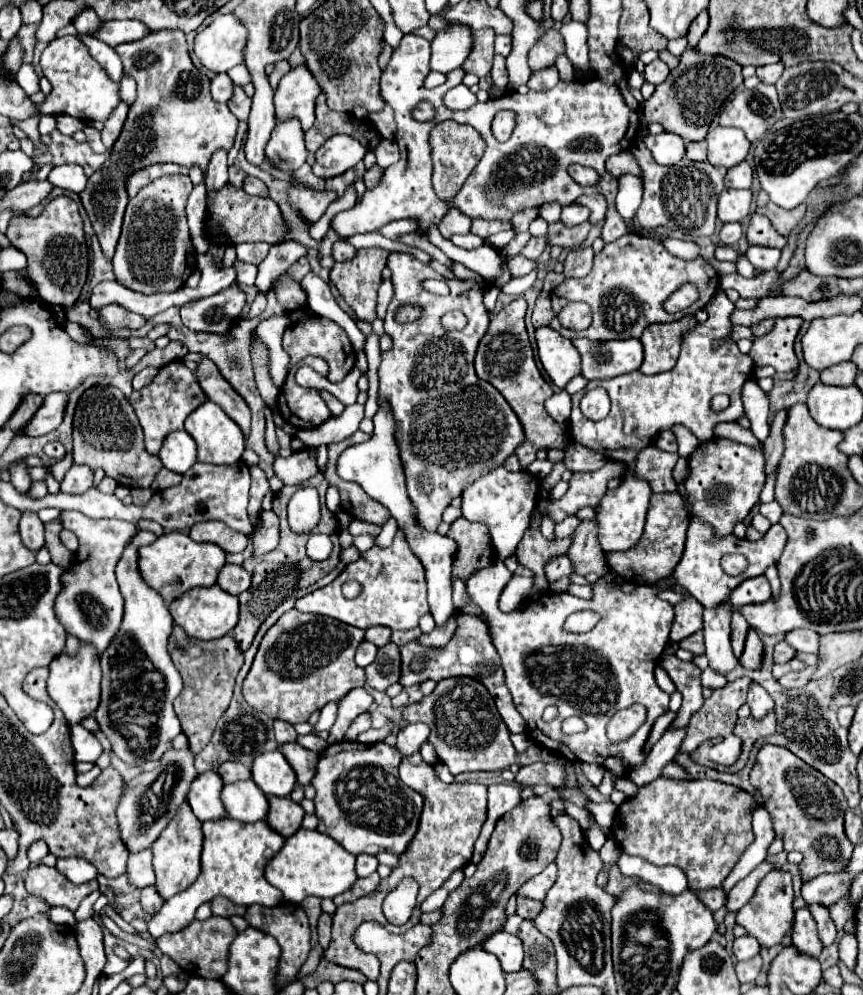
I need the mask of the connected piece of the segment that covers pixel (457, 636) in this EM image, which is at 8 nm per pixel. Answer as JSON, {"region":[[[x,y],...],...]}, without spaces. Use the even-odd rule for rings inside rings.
{"region":[[[457,614],[456,621],[458,624],[453,638],[449,640],[447,646],[439,648],[439,650],[431,650],[431,648],[423,648],[417,642],[409,642],[405,646],[399,648],[401,652],[401,678],[399,684],[401,686],[411,686],[417,682],[425,682],[425,680],[443,680],[443,678],[457,678],[457,676],[471,676],[479,682],[483,682],[483,686],[489,690],[489,694],[495,698],[497,710],[503,716],[507,728],[515,734],[515,732],[525,732],[525,722],[523,716],[515,710],[513,702],[511,702],[511,694],[507,690],[505,684],[505,674],[499,662],[499,654],[495,652],[495,646],[489,638],[487,625],[477,616],[467,614]]]}

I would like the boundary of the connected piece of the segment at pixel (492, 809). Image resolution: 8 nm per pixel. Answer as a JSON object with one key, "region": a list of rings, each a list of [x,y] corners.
{"region":[[[505,784],[489,786],[489,812],[487,812],[487,820],[483,824],[483,830],[481,830],[481,834],[479,834],[477,842],[475,842],[475,852],[473,852],[471,862],[477,864],[481,860],[483,852],[487,848],[487,842],[489,842],[489,836],[491,836],[491,832],[495,828],[495,822],[505,812],[509,812],[511,808],[515,808],[521,802],[519,794],[521,794],[521,788],[517,788],[517,786],[513,788],[511,784],[507,784],[507,786]]]}

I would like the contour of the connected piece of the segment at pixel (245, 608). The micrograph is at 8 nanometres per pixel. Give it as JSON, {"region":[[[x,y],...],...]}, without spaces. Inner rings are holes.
{"region":[[[322,472],[317,473],[317,483],[314,487],[318,490],[321,500],[321,520],[319,524],[311,530],[311,532],[305,532],[305,534],[297,534],[289,528],[289,522],[287,522],[287,502],[291,498],[291,494],[295,490],[299,490],[301,486],[283,486],[275,498],[273,498],[273,512],[279,516],[281,520],[281,538],[279,538],[279,546],[269,552],[269,554],[263,554],[261,558],[251,558],[251,560],[245,560],[243,562],[243,568],[247,568],[253,576],[253,582],[251,582],[251,588],[245,590],[243,594],[239,594],[239,622],[235,626],[235,640],[239,644],[241,650],[247,650],[253,642],[253,636],[255,632],[259,630],[259,626],[263,624],[263,620],[287,598],[291,596],[295,590],[303,590],[311,584],[315,584],[317,580],[321,580],[325,574],[329,574],[337,562],[339,562],[339,542],[337,542],[337,534],[339,534],[339,522],[335,518],[335,514],[325,506],[325,494],[329,484]],[[311,534],[329,534],[333,536],[333,554],[323,560],[323,562],[317,562],[317,560],[311,560],[305,552],[305,544],[309,540]]]}

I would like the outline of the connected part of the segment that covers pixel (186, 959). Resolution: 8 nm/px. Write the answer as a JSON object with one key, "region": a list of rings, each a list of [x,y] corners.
{"region":[[[211,916],[203,922],[195,920],[191,926],[183,928],[175,934],[163,934],[157,940],[157,946],[163,954],[167,954],[171,960],[175,960],[181,970],[189,972],[191,976],[203,976],[203,978],[221,978],[227,972],[227,950],[231,948],[231,942],[237,938],[237,930],[227,918]]]}

